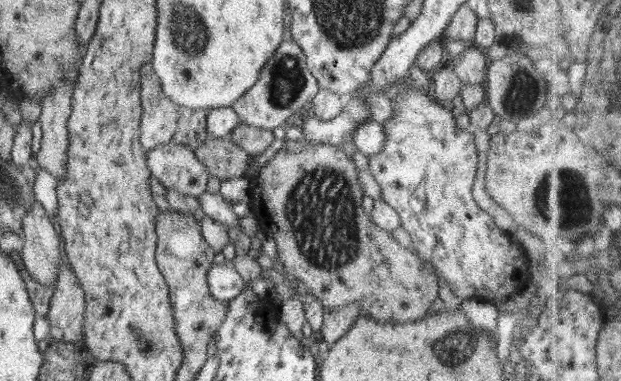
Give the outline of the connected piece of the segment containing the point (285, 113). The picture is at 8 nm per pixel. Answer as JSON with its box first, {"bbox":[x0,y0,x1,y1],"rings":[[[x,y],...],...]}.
{"bbox":[231,40,318,130],"rings":[[[282,40],[273,56],[261,69],[255,85],[242,97],[235,99],[231,107],[237,113],[239,120],[246,125],[273,130],[296,117],[301,117],[302,108],[313,100],[318,91],[317,77],[314,77],[307,68],[302,48],[293,40]]]}

